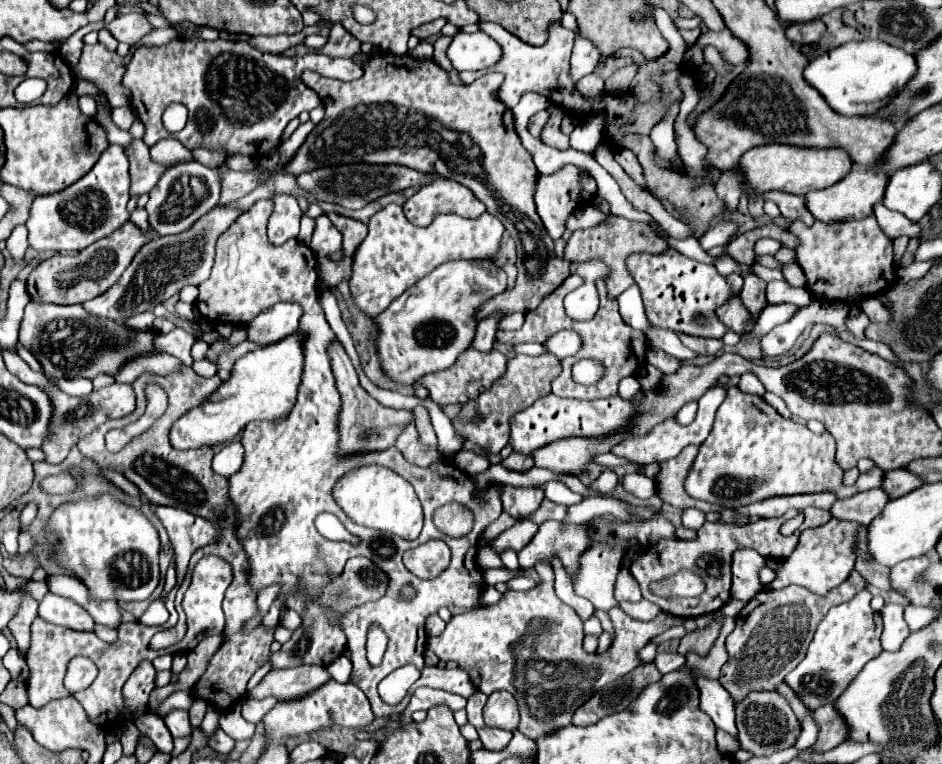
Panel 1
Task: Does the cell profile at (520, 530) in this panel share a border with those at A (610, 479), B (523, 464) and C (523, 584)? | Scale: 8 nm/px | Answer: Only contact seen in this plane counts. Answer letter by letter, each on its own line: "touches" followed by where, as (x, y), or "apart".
A: apart
B: apart
C: apart

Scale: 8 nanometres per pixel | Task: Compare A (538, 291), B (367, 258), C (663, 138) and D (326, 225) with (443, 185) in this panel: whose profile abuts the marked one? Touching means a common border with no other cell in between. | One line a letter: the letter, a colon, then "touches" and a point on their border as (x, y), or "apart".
A: touches (467, 188)
B: touches (436, 216)
C: apart
D: apart

